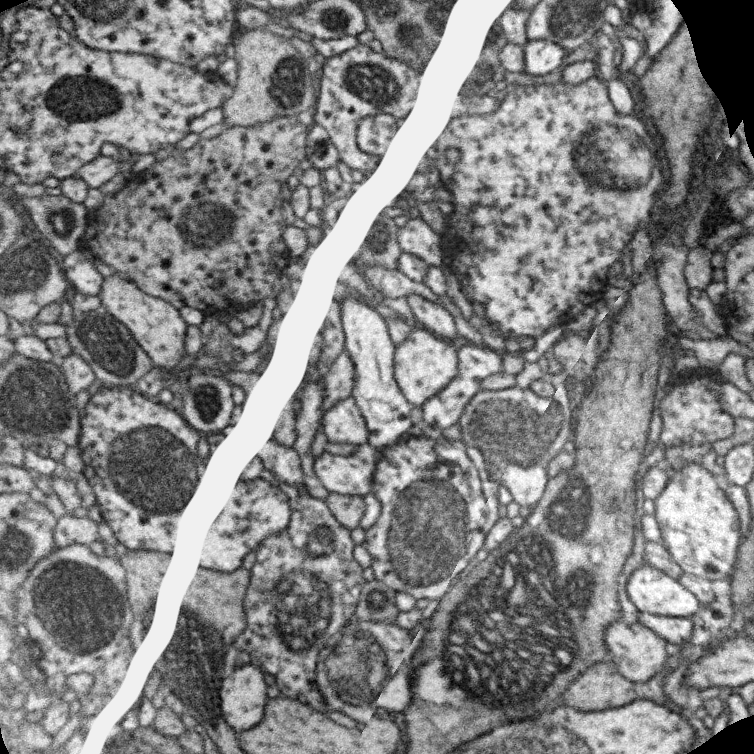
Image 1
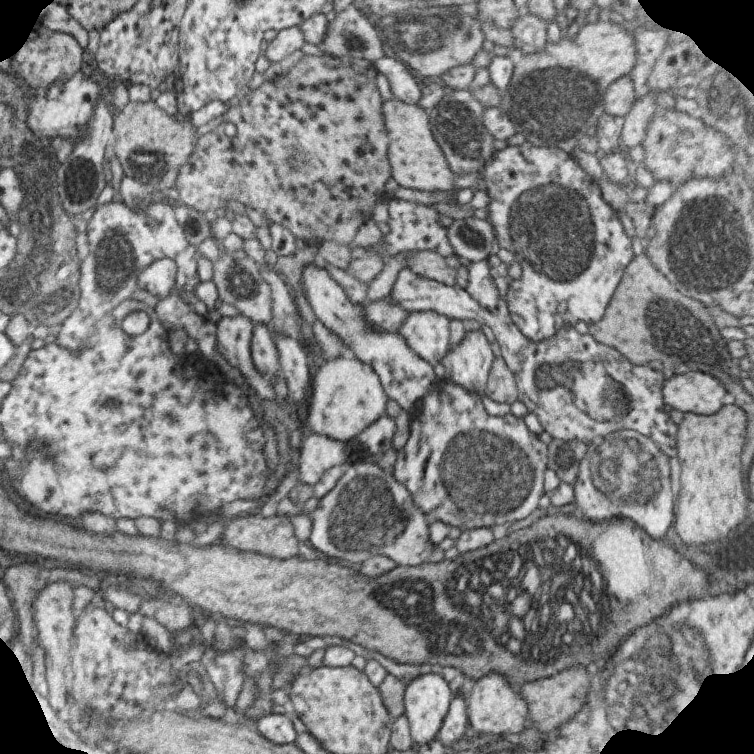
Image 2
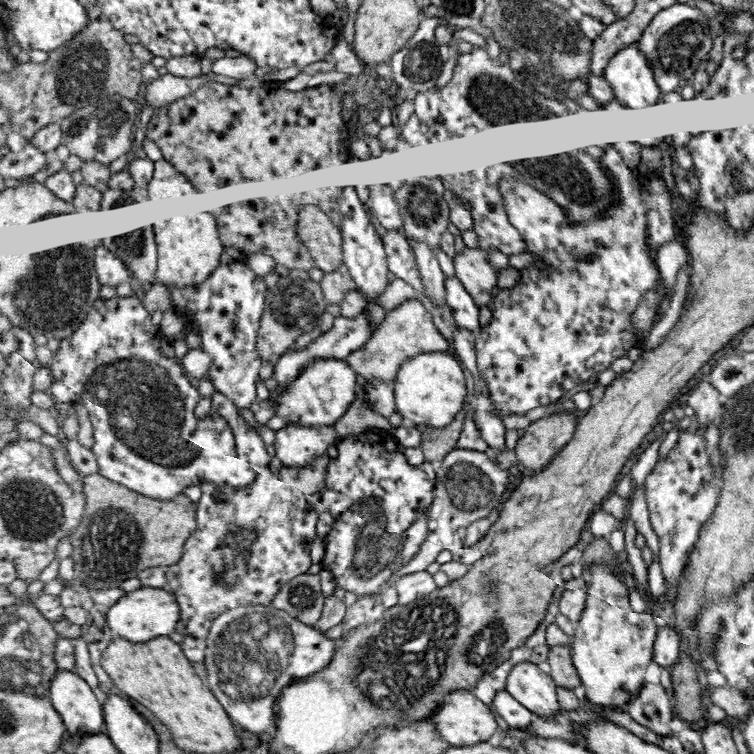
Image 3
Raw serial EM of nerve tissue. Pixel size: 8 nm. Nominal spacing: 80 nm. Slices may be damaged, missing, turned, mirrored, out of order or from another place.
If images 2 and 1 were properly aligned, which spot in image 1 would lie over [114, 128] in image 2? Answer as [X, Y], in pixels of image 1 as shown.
[275, 29]

